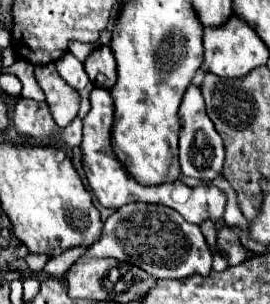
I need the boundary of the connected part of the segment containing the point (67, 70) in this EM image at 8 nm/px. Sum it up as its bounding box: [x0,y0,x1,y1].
[55,53,89,91]

